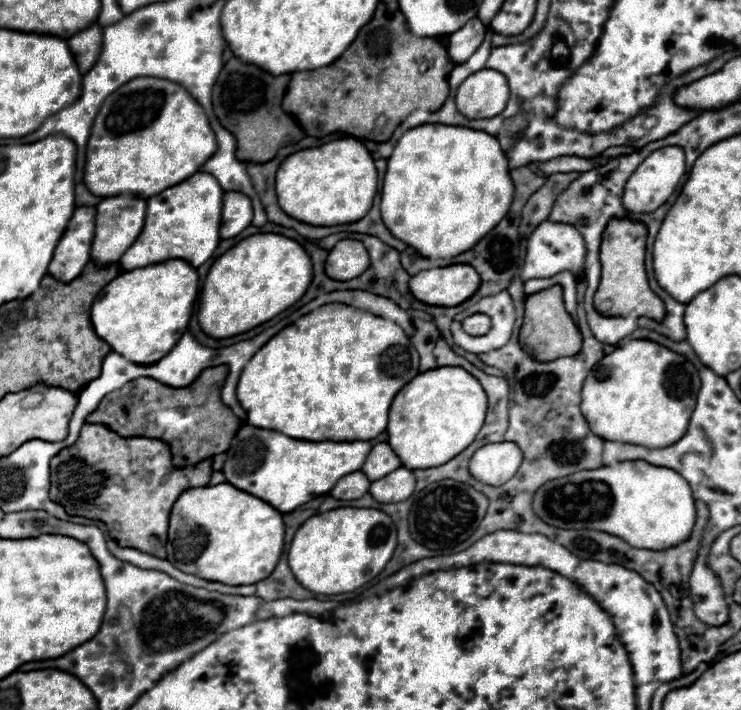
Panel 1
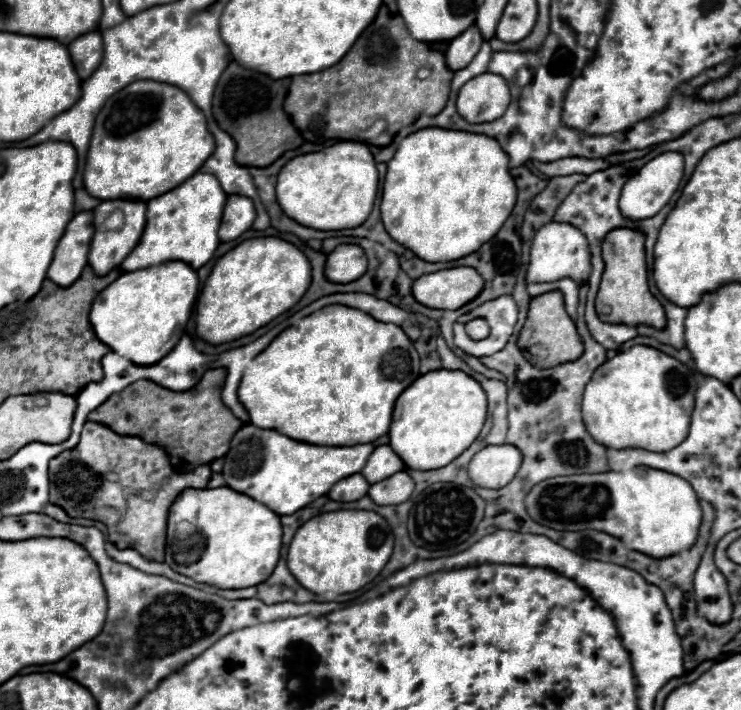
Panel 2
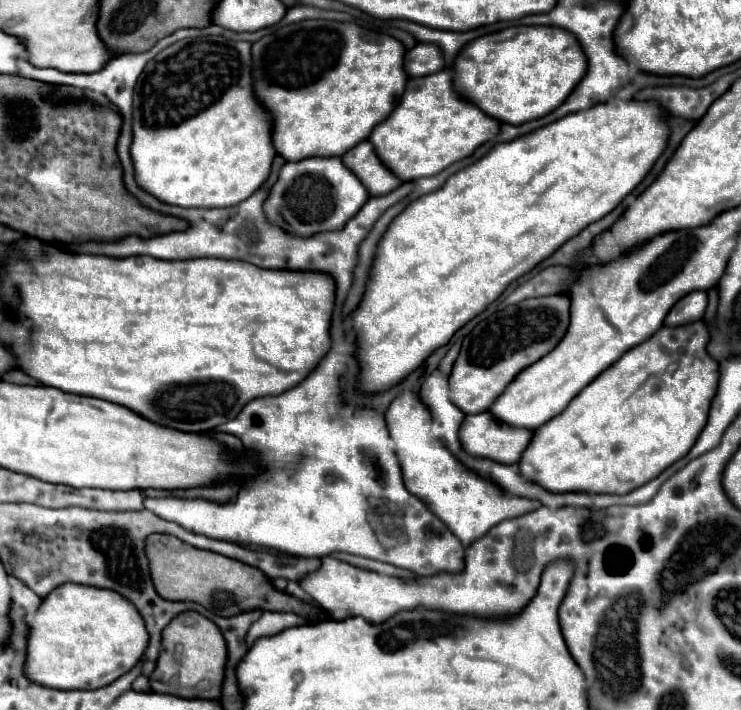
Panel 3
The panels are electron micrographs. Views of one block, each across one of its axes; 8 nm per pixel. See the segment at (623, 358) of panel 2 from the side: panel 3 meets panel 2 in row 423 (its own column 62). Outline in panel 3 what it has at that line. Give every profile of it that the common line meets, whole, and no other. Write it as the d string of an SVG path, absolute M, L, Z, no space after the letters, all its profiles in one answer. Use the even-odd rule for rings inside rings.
M62 584L54 588L38 606L36 612L26 614L28 624L26 638L26 662L24 676L38 684L56 690L94 690L114 682L126 674L144 654L148 644L148 632L138 610L120 594L104 588L84 586L84 584Z

